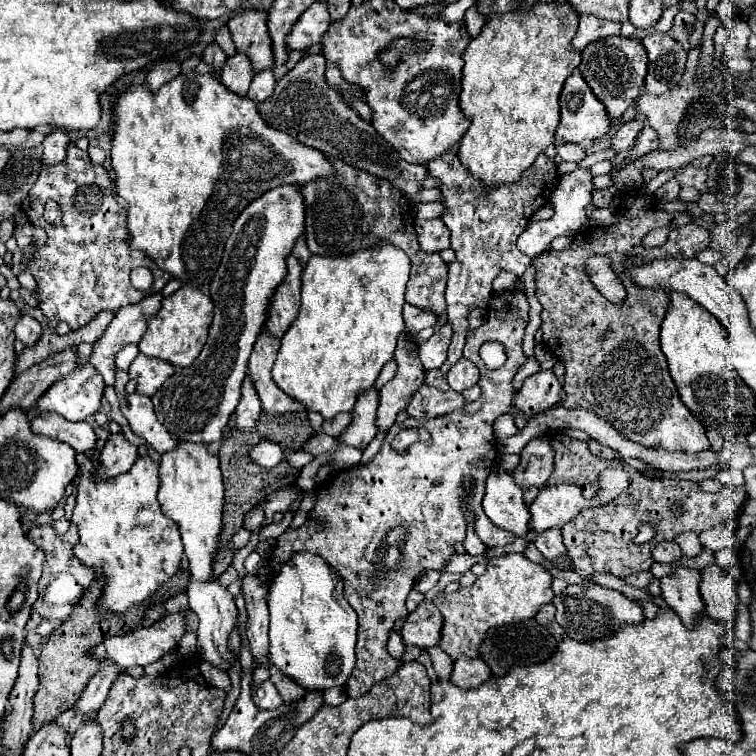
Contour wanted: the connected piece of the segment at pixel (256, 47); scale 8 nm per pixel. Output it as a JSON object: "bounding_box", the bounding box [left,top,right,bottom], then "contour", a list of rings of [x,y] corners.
{"bounding_box":[228,11,272,71],"contour":[[[242,11],[228,21],[234,45],[238,51],[246,53],[252,61],[254,71],[272,67],[272,39],[268,35],[268,13],[266,11]]]}

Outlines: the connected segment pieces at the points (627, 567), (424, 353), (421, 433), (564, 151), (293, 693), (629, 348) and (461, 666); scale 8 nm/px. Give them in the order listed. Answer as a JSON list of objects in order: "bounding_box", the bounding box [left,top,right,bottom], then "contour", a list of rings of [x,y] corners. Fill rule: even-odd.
[{"bounding_box":[562,467,747,581],"contour":[[[626,467],[626,471],[630,473],[630,487],[616,501],[608,503],[602,509],[582,509],[580,515],[574,517],[574,521],[562,527],[564,545],[574,561],[574,569],[586,581],[592,579],[592,573],[612,573],[624,579],[632,573],[648,571],[654,563],[652,549],[662,541],[672,541],[682,531],[702,533],[716,525],[738,526],[740,507],[747,496],[745,487],[728,485],[718,493],[704,493],[694,481],[648,479],[632,467]],[[672,505],[682,505],[686,513],[674,515],[670,511]],[[644,521],[652,523],[658,535],[654,535],[654,539],[646,545],[636,545],[632,539],[638,533],[640,523]]]},{"bounding_box":[418,323,452,371],"contour":[[[446,323],[426,343],[418,347],[418,357],[422,361],[424,371],[438,369],[446,363],[446,351],[450,345],[450,337],[452,337],[452,327],[450,323]]]},{"bounding_box":[392,428,430,451],"contour":[[[425,428],[402,429],[394,437],[392,447],[394,447],[394,451],[406,451],[406,447],[410,447],[410,445],[418,443],[419,441],[427,441],[429,438],[430,434]]]},{"bounding_box":[556,143,586,161],"contour":[[[562,143],[556,147],[558,155],[562,157],[562,161],[582,161],[586,157],[586,149],[584,145],[568,145],[568,143]]]},{"bounding_box":[270,665,306,703],"contour":[[[270,665],[270,681],[276,685],[276,689],[278,689],[278,693],[282,695],[282,699],[284,699],[284,703],[290,703],[290,701],[294,701],[294,699],[300,699],[304,693],[306,693],[306,689],[302,687],[302,685],[298,685],[294,679],[290,679],[288,675],[284,675],[278,667],[274,667],[274,665]]]},{"bounding_box":[532,191,710,453],"contour":[[[638,191],[624,193],[624,201],[618,205],[620,221],[610,227],[588,227],[572,237],[572,245],[562,251],[546,251],[532,259],[536,265],[536,297],[542,303],[542,335],[544,345],[550,347],[550,351],[564,363],[566,377],[564,377],[564,393],[566,399],[562,401],[564,407],[582,407],[594,411],[598,417],[606,419],[608,423],[614,423],[618,431],[644,447],[664,447],[668,451],[684,451],[684,453],[700,453],[708,451],[710,443],[706,437],[704,425],[688,411],[688,407],[680,401],[680,395],[676,391],[676,385],[670,377],[668,363],[664,353],[660,351],[660,323],[668,309],[668,295],[662,289],[646,289],[634,283],[630,275],[626,275],[626,257],[632,255],[638,265],[652,263],[654,259],[692,259],[698,251],[708,249],[710,245],[710,233],[708,229],[700,227],[698,223],[688,223],[684,229],[670,229],[668,241],[662,247],[656,249],[644,249],[640,245],[642,237],[660,225],[670,225],[672,215],[666,211],[658,211],[654,207],[656,203],[650,203],[650,199]],[[590,255],[604,255],[612,259],[612,265],[616,265],[616,273],[620,275],[624,287],[626,287],[626,299],[622,305],[610,305],[608,299],[604,299],[598,289],[590,283],[584,261]]]},{"bounding_box":[450,659,490,689],"contour":[[[456,659],[454,667],[452,667],[452,675],[450,681],[462,689],[474,689],[480,687],[484,681],[490,679],[490,669],[486,667],[486,663],[482,663],[482,659]]]}]

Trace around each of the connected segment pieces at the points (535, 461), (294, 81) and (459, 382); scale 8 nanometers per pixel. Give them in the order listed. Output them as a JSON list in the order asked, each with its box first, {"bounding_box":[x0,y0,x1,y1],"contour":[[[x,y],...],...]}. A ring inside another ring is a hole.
[{"bounding_box":[514,439,554,487],"contour":[[[532,439],[520,453],[520,465],[514,471],[514,481],[522,487],[544,487],[554,469],[554,449],[546,439]]]},{"bounding_box":[260,55,428,199],"contour":[[[306,55],[302,61],[298,61],[298,65],[292,71],[288,71],[276,83],[274,95],[264,103],[260,103],[260,115],[272,127],[278,127],[294,135],[294,139],[298,139],[300,143],[314,147],[330,157],[344,159],[352,167],[364,169],[376,177],[388,179],[394,187],[398,187],[412,199],[422,189],[420,181],[428,177],[426,167],[406,163],[398,155],[398,151],[394,151],[380,135],[376,139],[376,131],[370,123],[362,119],[360,125],[360,115],[348,105],[344,95],[326,83],[324,69],[326,69],[324,55]]]},{"bounding_box":[446,357,478,393],"contour":[[[462,357],[454,367],[450,367],[446,379],[448,379],[448,385],[454,391],[460,393],[460,391],[476,385],[476,381],[478,381],[478,367],[472,361]]]}]

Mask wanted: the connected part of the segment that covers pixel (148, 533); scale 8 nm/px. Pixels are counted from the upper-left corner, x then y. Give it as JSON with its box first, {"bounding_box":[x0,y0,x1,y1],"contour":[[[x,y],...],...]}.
{"bounding_box":[72,455,182,613],"contour":[[[148,455],[138,457],[130,471],[96,481],[92,467],[82,467],[72,523],[78,525],[80,541],[74,555],[106,577],[106,591],[100,599],[102,611],[122,613],[134,603],[152,597],[166,583],[182,561],[182,541],[178,525],[168,519],[158,505],[158,463]]]}

